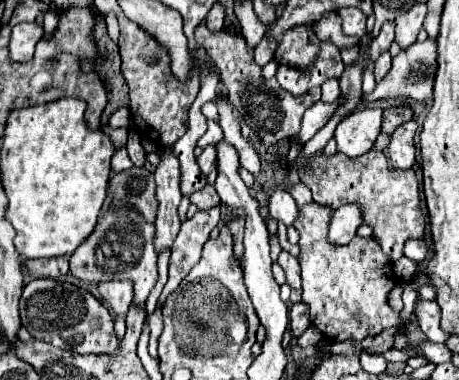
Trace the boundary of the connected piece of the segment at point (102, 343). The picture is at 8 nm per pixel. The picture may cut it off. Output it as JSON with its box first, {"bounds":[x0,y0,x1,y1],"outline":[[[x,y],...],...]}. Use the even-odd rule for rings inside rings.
{"bounds":[20,278,120,354],"outline":[[[36,278],[24,286],[20,298],[20,320],[32,338],[54,344],[76,354],[106,354],[112,352],[120,342],[114,332],[114,322],[104,304],[100,304],[88,290],[82,290],[68,282],[58,282],[50,278]],[[94,316],[102,318],[100,328],[92,328],[90,320]]]}

